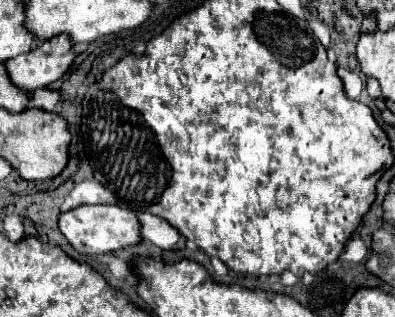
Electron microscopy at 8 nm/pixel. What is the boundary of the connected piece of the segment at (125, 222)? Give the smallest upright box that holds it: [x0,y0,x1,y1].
[60,204,140,254]

